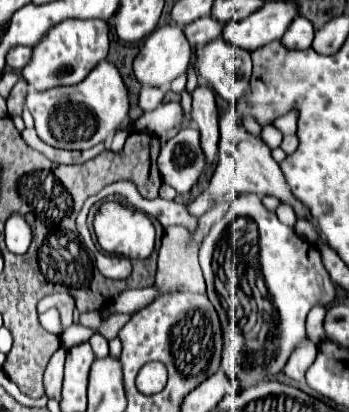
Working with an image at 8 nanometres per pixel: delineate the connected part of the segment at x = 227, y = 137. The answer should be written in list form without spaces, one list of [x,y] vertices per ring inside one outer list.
[[[229,104],[229,108],[225,112],[221,112],[219,128],[221,128],[221,138],[219,138],[219,162],[217,162],[217,168],[215,168],[215,172],[211,176],[209,188],[203,194],[199,194],[193,202],[185,204],[187,212],[191,216],[201,216],[203,212],[207,212],[211,208],[213,202],[219,200],[219,196],[225,196],[227,192],[237,190],[237,192],[255,192],[255,194],[261,194],[261,196],[273,194],[281,202],[289,202],[295,208],[299,218],[311,220],[311,214],[307,212],[307,208],[303,208],[303,204],[299,204],[299,200],[295,200],[295,196],[291,196],[291,190],[287,188],[287,182],[283,180],[279,164],[273,160],[269,146],[259,136],[249,134],[239,124],[239,114],[235,110],[235,104]]]

